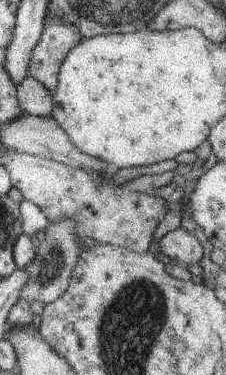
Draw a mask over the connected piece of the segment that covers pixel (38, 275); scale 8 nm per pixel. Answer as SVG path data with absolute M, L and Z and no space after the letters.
M62 218L59 222L50 222L45 229L45 238L37 248L36 257L25 267L29 273L27 284L23 287L21 298L30 303L34 301L56 301L69 286L69 279L76 267L83 247L81 239L75 234L75 223L72 218Z

